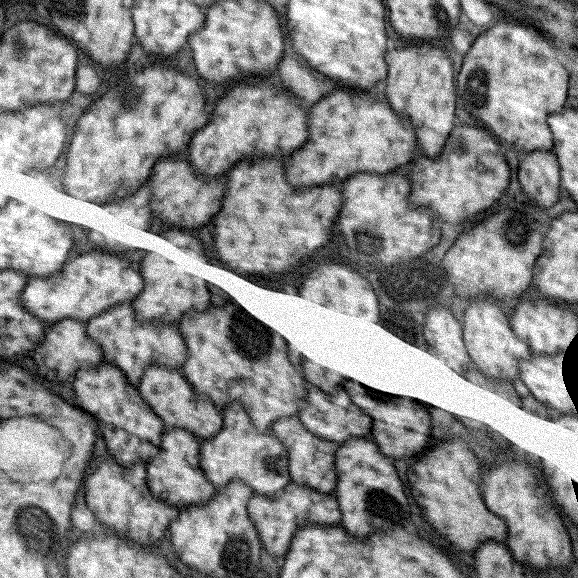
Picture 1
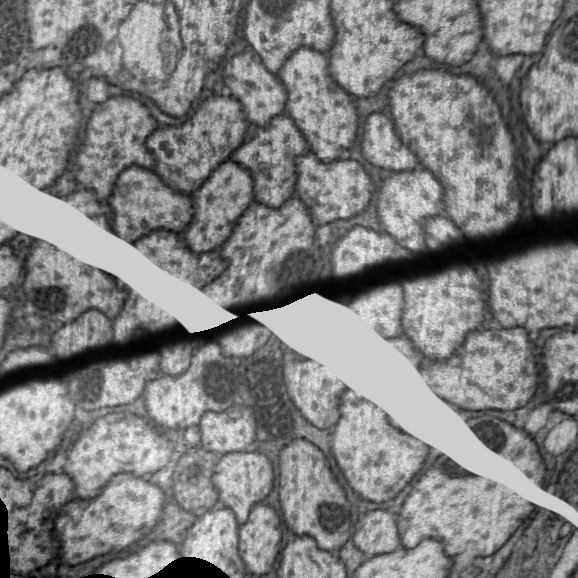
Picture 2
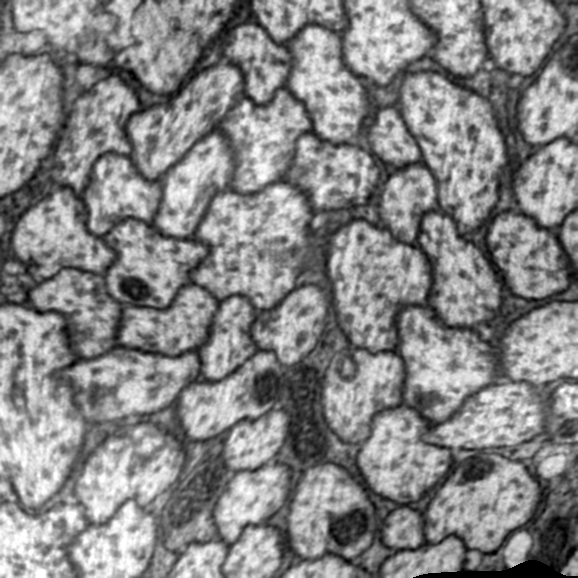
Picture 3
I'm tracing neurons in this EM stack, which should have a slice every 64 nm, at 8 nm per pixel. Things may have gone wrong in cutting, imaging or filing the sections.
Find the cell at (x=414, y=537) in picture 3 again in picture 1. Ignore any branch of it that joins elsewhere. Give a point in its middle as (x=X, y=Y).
(x=540, y=176)

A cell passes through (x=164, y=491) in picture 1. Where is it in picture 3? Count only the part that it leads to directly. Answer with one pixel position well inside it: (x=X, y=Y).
(x=115, y=192)

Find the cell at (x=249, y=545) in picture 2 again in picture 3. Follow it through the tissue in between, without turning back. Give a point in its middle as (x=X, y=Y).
(x=254, y=561)

